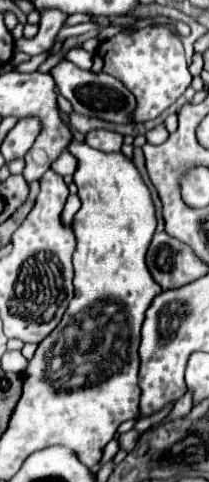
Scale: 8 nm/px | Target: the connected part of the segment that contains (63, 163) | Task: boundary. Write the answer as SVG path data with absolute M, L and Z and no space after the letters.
M64 151L52 165L52 169L58 173L58 175L72 175L76 171L76 157L68 151Z

